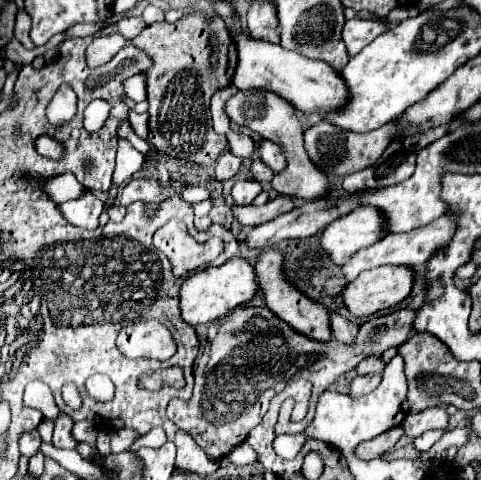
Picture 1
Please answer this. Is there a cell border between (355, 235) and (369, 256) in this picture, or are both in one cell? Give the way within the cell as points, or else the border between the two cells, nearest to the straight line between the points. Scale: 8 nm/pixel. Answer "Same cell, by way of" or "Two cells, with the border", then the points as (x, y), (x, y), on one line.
Two cells, with the border (340, 267), (350, 261), (360, 249), (369, 247), (371, 244), (379, 241), (380, 238)

